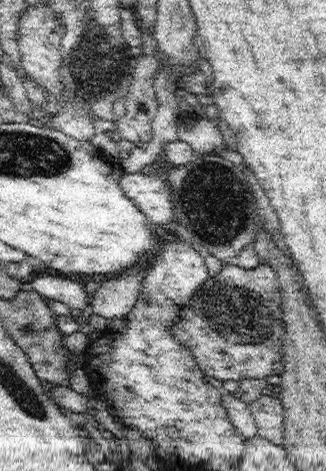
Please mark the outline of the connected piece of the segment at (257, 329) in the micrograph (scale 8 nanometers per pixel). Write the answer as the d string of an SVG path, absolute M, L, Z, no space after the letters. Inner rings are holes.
M223 264L221 271L209 277L193 295L187 307L181 307L179 321L171 327L173 336L189 348L204 376L211 381L229 379L265 379L283 373L282 333L284 321L280 306L281 286L269 264L242 269Z

